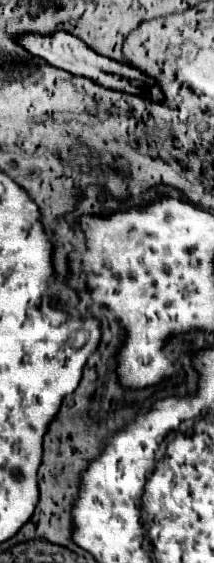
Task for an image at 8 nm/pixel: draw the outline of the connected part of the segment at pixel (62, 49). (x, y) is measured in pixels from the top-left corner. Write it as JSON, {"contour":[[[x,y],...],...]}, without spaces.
{"contour":[[[55,32],[55,34],[19,34],[17,36],[17,44],[27,50],[31,56],[35,58],[41,58],[45,60],[47,64],[55,66],[55,68],[61,68],[61,70],[67,70],[75,76],[85,76],[85,78],[91,78],[95,80],[97,84],[105,86],[105,88],[111,88],[111,90],[123,90],[123,92],[131,92],[131,94],[141,94],[141,96],[151,96],[153,92],[153,100],[161,100],[161,92],[159,88],[155,86],[155,82],[147,76],[143,76],[139,70],[127,66],[127,64],[121,64],[121,62],[115,62],[115,60],[109,60],[105,56],[99,56],[95,54],[91,48],[87,48],[79,38],[67,34],[67,32]]]}

